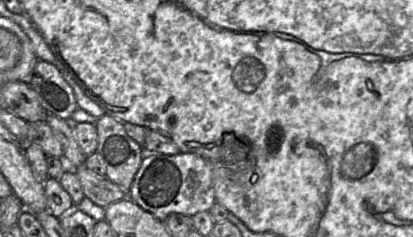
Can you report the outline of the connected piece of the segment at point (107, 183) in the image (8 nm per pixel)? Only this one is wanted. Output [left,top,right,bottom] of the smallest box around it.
[73,165,129,207]

